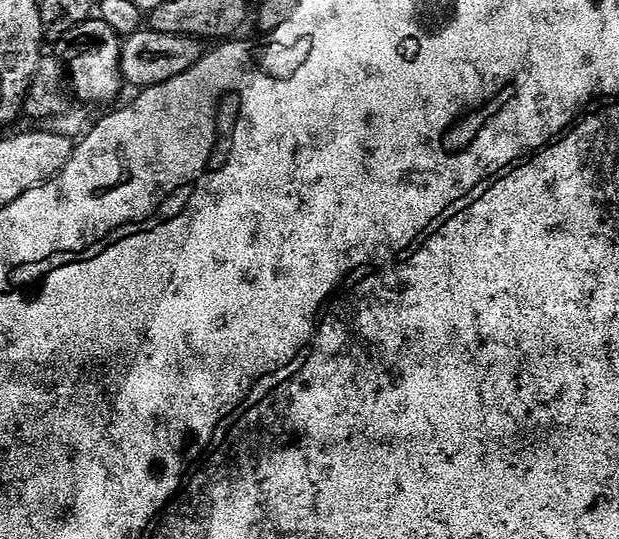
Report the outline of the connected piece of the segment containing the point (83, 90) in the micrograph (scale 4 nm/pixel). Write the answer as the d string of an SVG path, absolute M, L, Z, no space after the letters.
M93 18L82 22L82 26L74 26L66 37L68 43L68 60L66 72L70 77L70 88L77 101L85 105L108 104L120 96L122 77L120 75L121 37L117 35L107 22L101 18Z

